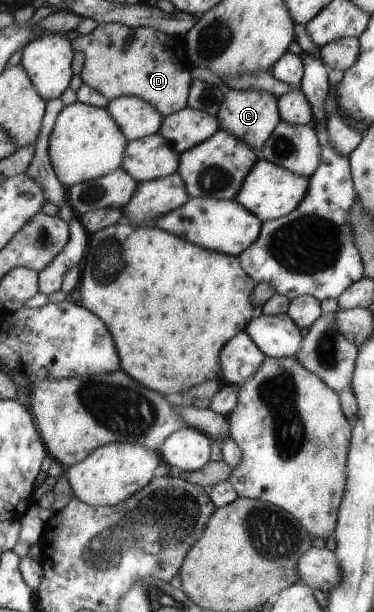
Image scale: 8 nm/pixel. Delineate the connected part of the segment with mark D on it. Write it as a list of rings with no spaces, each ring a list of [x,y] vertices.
[[[112,22],[98,24],[97,27],[86,35],[80,35],[72,40],[75,52],[84,52],[86,54],[85,64],[81,75],[86,84],[100,91],[106,99],[110,101],[120,96],[134,96],[138,99],[146,100],[151,103],[162,117],[181,110],[188,102],[190,73],[188,71],[188,63],[182,61],[182,57],[176,53],[180,49],[176,49],[174,45],[168,45],[166,34],[156,31],[154,27],[136,27],[129,28],[126,24]]]

